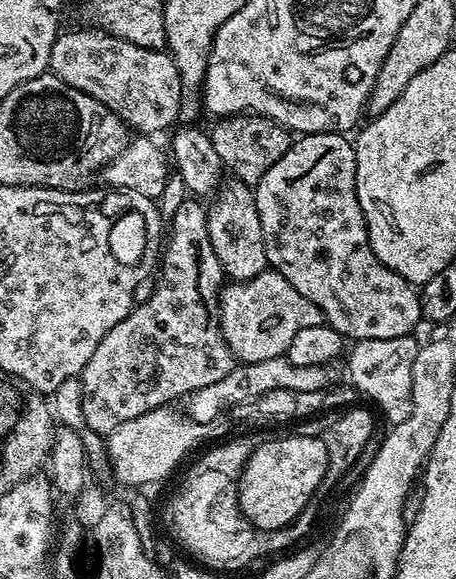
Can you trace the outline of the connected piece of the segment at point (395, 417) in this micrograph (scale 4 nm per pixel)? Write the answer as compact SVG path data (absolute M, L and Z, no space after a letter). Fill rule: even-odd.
M415 335L402 338L374 338L357 340L351 345L348 356L348 376L352 384L364 396L369 396L380 407L379 415L388 419L389 425L402 422L410 416L411 374L417 352L418 340Z

